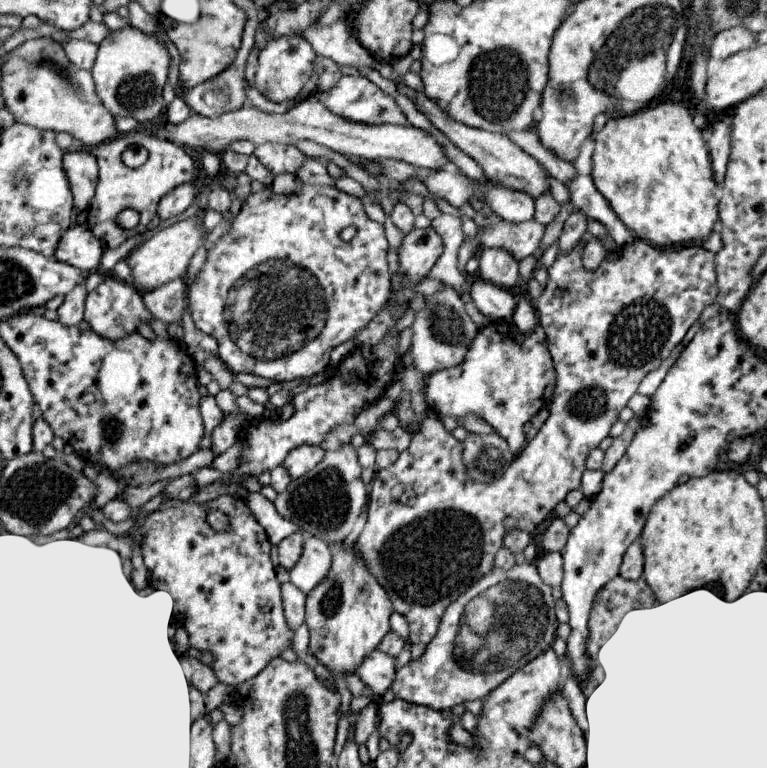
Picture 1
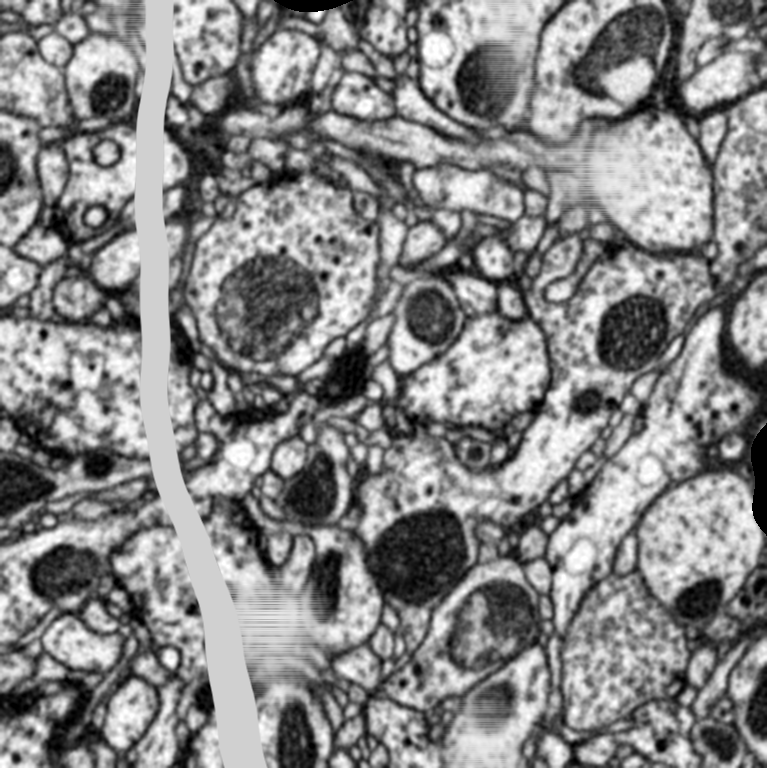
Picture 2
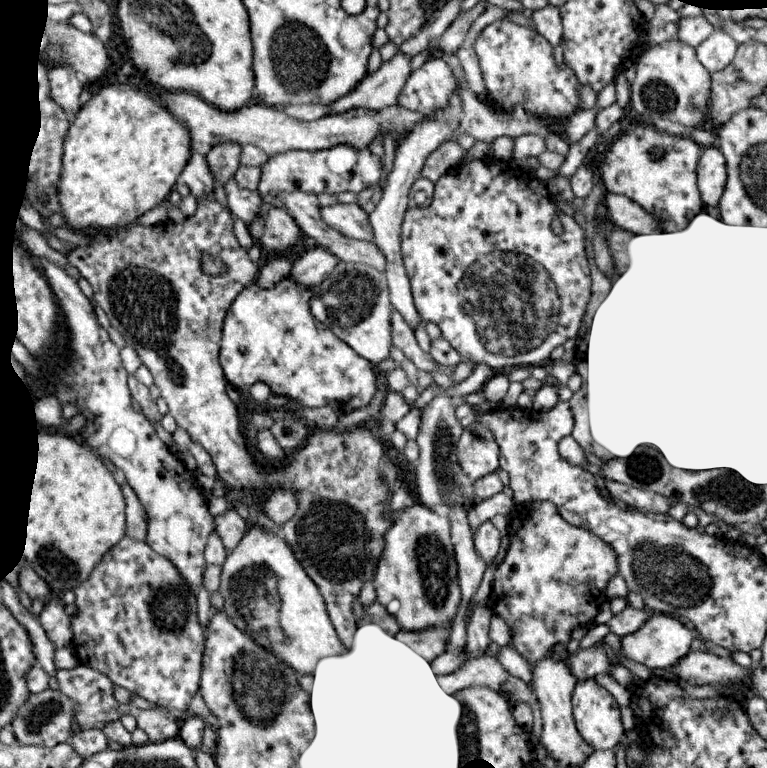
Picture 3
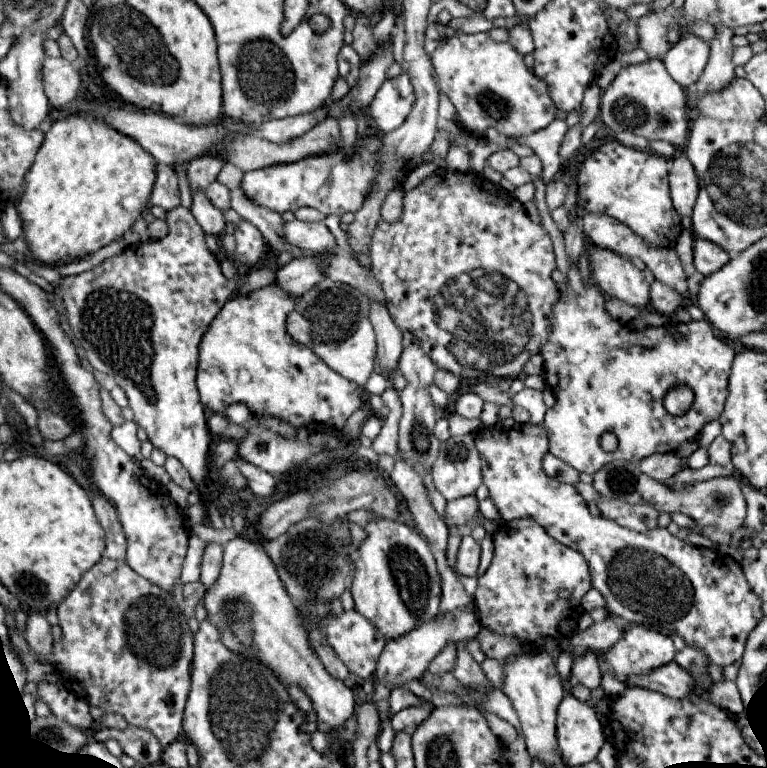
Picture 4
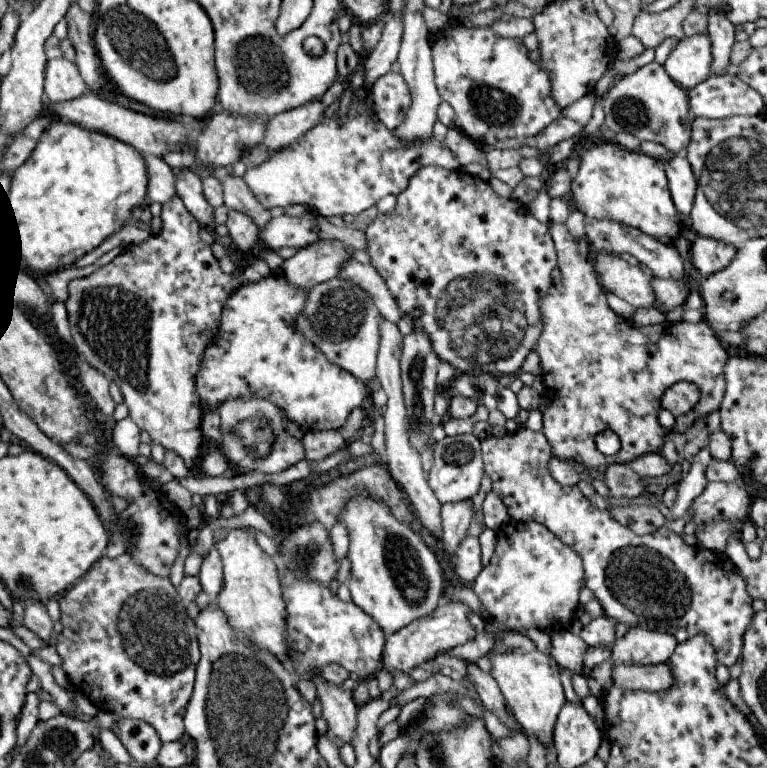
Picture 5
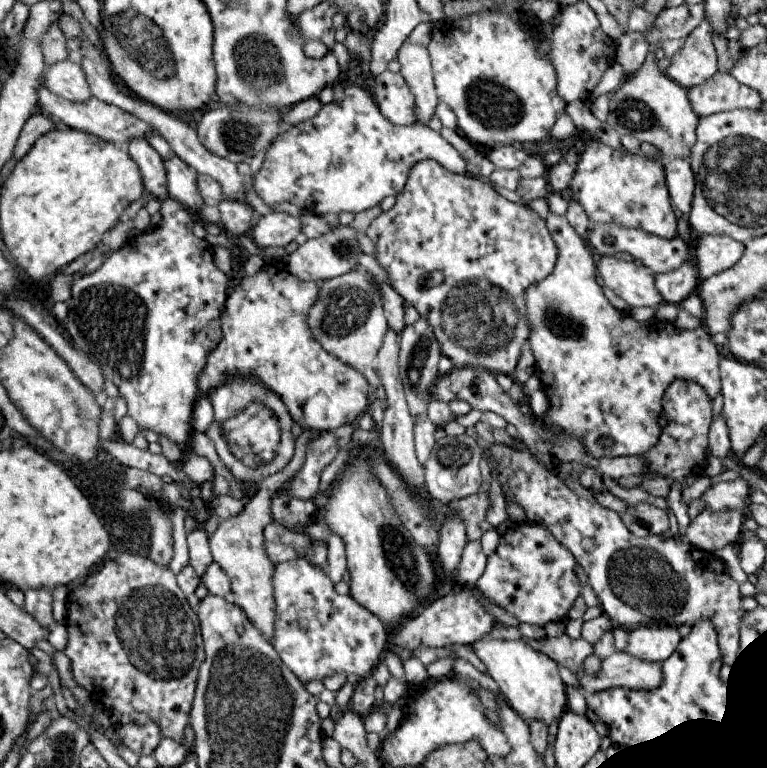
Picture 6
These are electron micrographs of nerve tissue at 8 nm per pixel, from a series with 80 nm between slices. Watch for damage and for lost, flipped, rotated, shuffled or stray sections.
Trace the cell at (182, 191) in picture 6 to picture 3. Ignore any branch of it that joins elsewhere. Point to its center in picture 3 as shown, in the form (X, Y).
(246, 205)

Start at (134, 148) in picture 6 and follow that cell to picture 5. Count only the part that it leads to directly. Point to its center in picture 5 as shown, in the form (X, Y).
(162, 190)

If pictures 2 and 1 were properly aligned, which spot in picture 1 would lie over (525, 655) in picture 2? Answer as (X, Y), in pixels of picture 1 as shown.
(540, 654)

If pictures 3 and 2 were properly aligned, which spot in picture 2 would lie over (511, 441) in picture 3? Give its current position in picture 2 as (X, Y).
(256, 445)

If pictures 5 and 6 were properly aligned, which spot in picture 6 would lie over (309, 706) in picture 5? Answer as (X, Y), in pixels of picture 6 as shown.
(309, 706)

